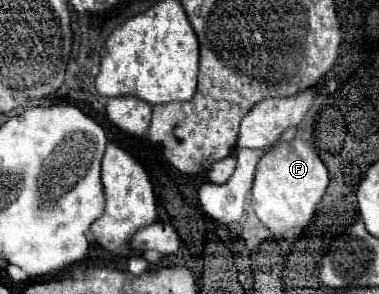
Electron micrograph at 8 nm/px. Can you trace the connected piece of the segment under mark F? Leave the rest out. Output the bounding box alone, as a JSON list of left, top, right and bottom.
[252,138,328,234]

